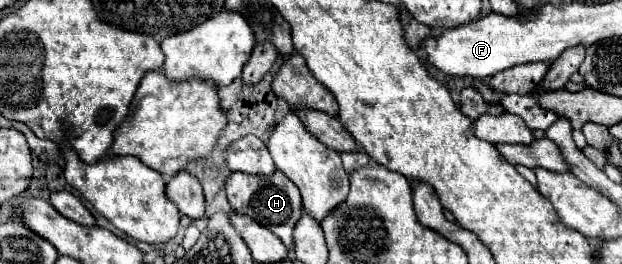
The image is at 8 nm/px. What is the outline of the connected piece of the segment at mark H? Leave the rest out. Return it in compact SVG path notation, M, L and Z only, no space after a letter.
M275 170L271 176L251 176L243 172L233 172L225 182L225 192L233 210L239 210L257 220L259 224L267 226L275 236L283 240L287 248L293 248L293 228L303 216L301 194L299 188L291 184L291 180L283 172Z

